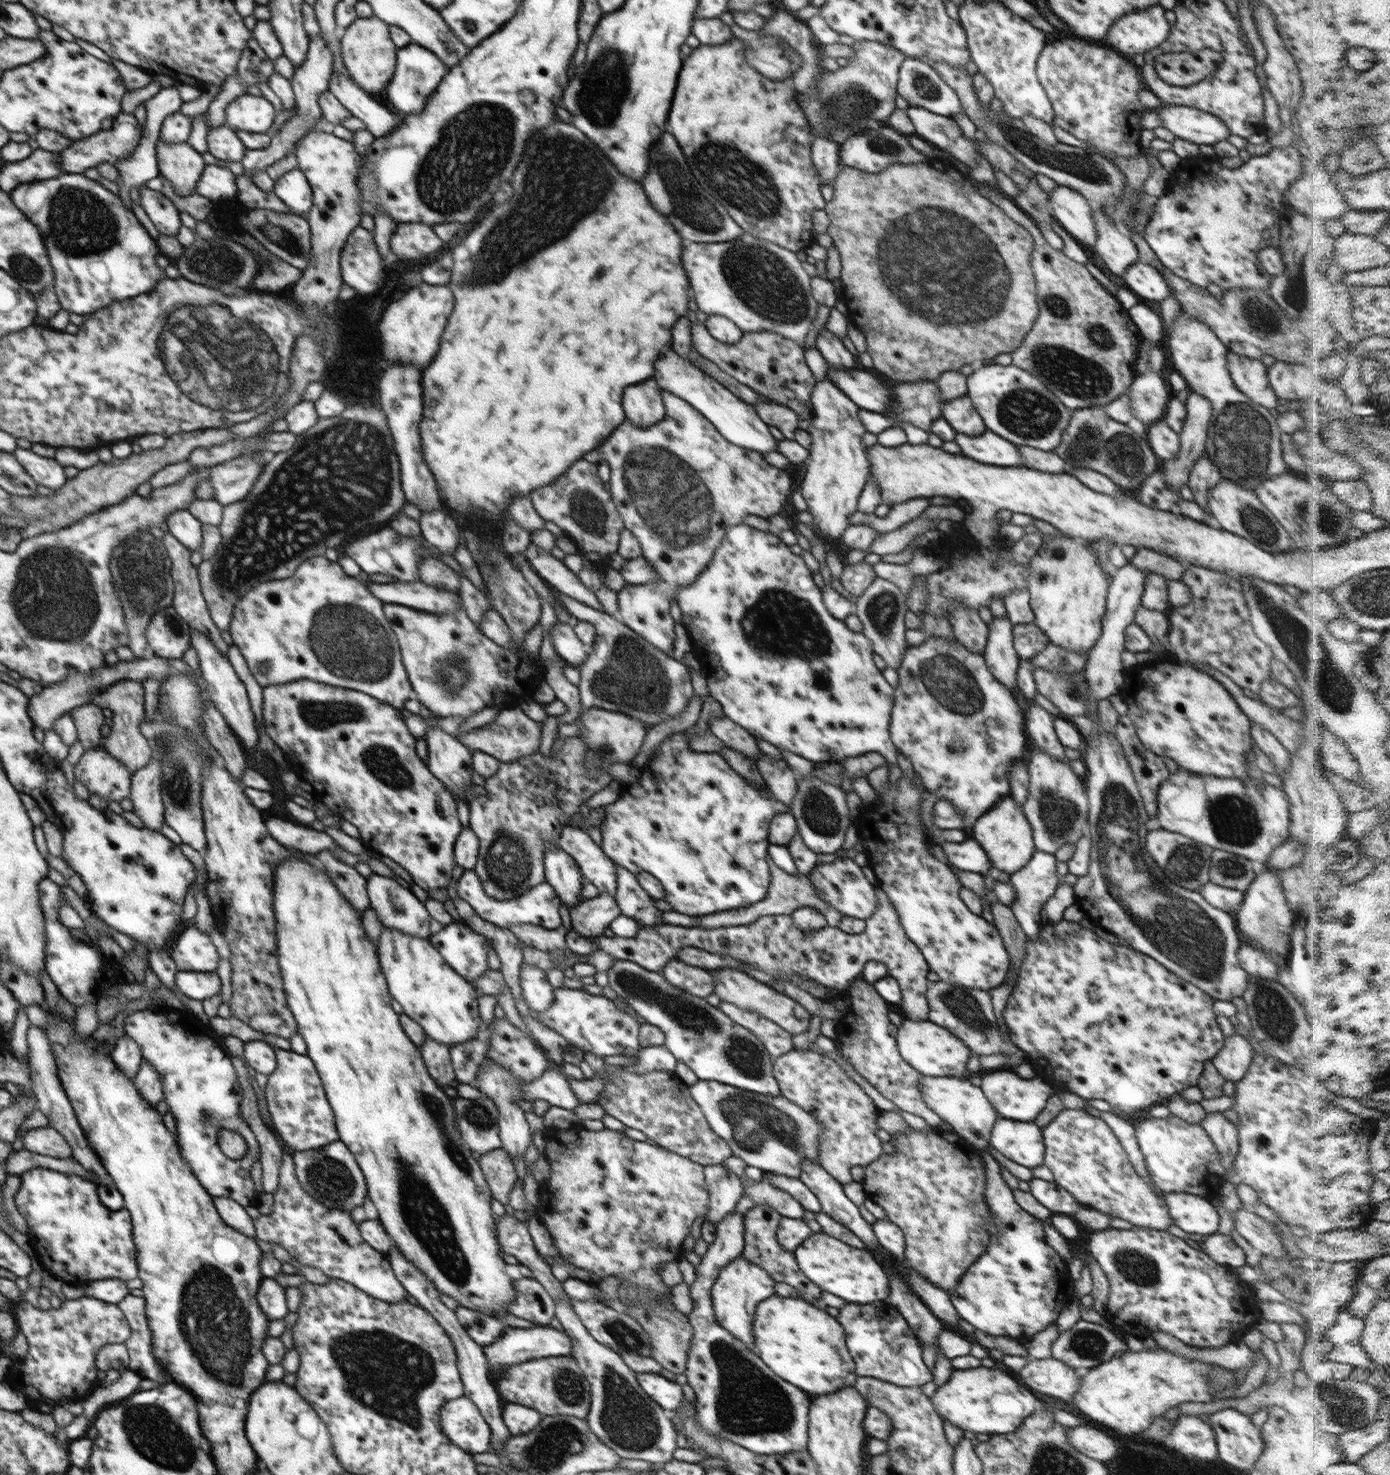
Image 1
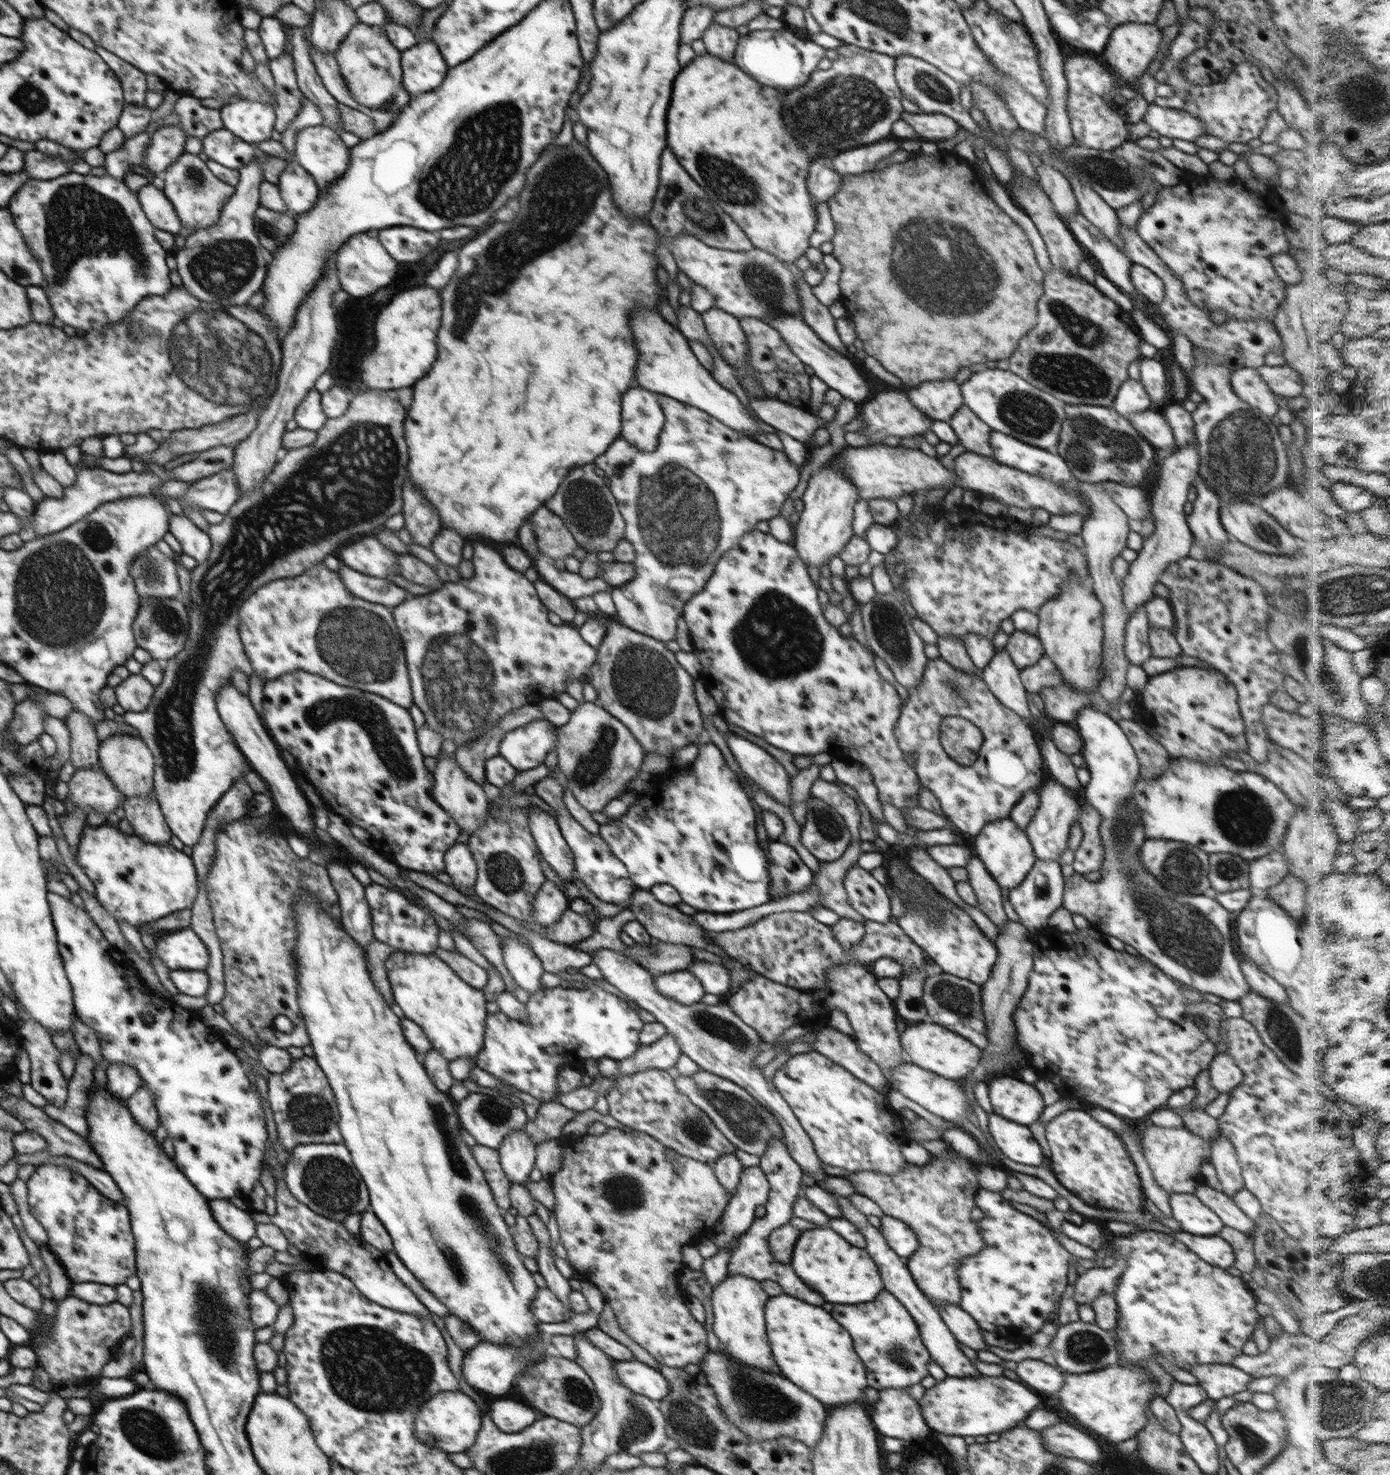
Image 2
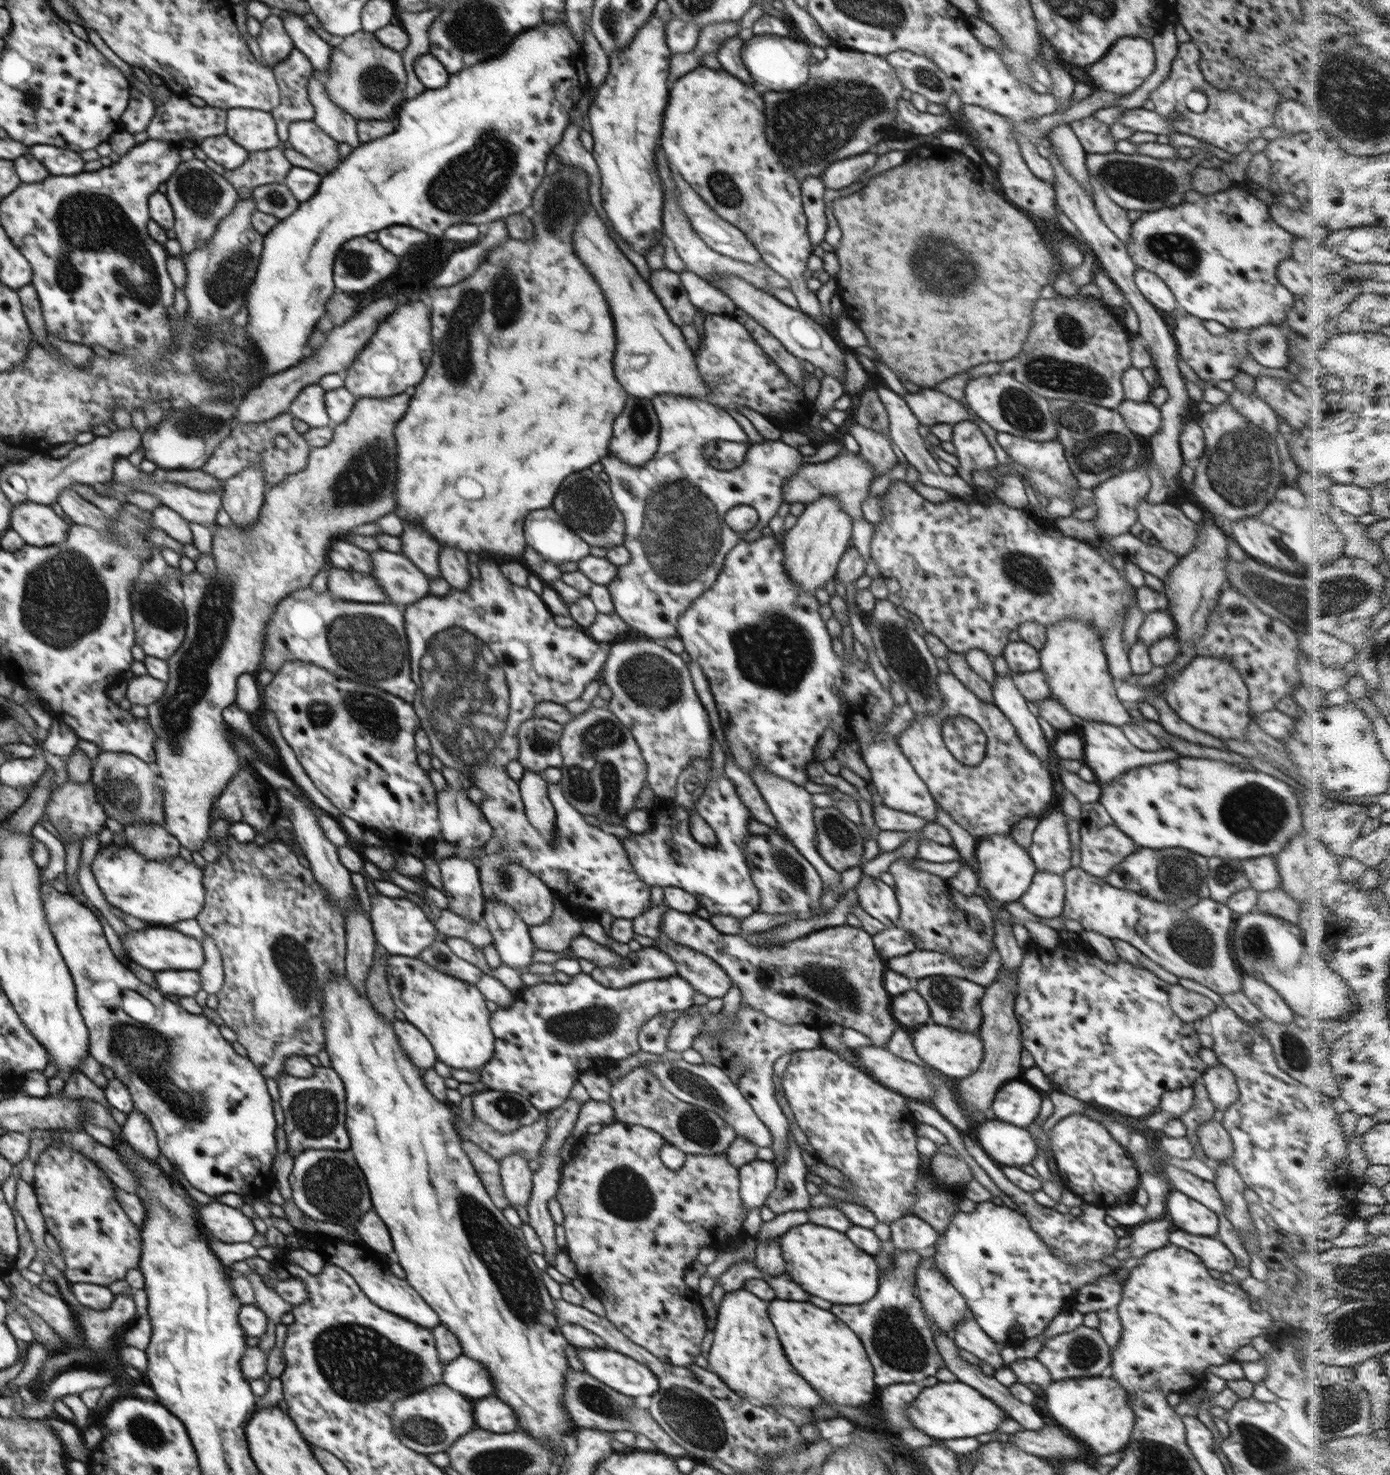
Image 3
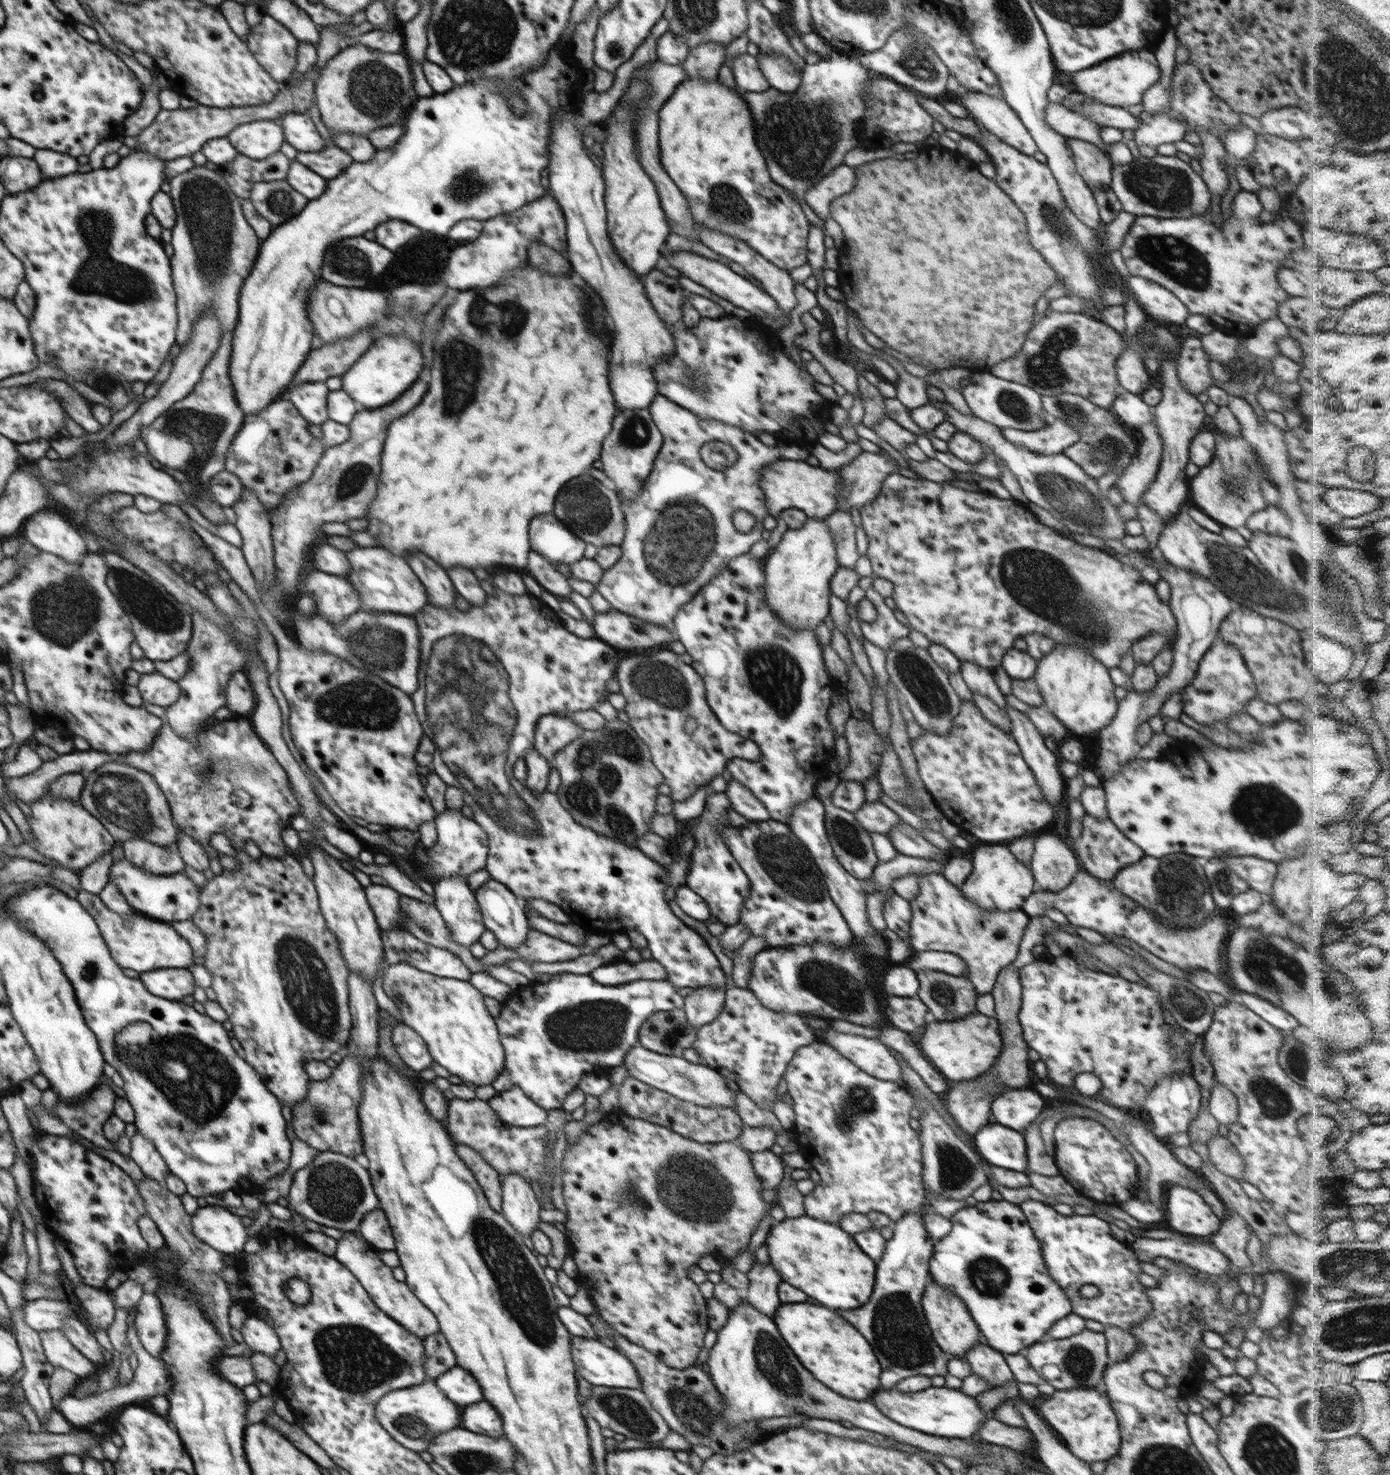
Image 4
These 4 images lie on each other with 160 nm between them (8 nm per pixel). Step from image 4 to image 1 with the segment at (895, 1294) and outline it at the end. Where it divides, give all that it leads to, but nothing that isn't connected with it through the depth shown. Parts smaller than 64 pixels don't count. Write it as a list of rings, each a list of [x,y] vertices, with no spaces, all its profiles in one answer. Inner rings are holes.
[[[889,1299],[870,1304],[846,1303],[840,1308],[838,1322],[846,1330],[846,1344],[854,1359],[856,1375],[877,1382],[888,1382],[896,1386],[922,1386],[933,1381],[933,1372],[923,1362],[923,1345],[906,1322],[906,1319],[893,1307]]]

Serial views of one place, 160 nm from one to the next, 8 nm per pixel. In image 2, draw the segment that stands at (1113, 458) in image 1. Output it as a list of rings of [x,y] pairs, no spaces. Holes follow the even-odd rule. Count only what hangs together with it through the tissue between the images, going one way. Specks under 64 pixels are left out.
[[[1065,404],[1066,420],[1060,430],[1057,452],[1067,462],[1072,476],[1084,483],[1116,482],[1139,487],[1148,482],[1156,450],[1112,407]]]

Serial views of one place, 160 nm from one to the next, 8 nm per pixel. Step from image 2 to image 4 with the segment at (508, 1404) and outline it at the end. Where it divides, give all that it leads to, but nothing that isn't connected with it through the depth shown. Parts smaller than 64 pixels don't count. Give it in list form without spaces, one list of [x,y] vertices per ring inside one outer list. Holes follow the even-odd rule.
[[[485,1400],[466,1406],[461,1415],[461,1427],[472,1433],[498,1439],[504,1434],[504,1425],[498,1411]]]

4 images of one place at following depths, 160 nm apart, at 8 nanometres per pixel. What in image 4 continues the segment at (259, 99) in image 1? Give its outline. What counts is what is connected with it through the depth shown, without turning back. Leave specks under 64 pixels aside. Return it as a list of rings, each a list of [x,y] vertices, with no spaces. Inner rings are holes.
[[[253,120],[236,126],[227,138],[241,155],[262,160],[284,144],[283,128],[276,120]]]

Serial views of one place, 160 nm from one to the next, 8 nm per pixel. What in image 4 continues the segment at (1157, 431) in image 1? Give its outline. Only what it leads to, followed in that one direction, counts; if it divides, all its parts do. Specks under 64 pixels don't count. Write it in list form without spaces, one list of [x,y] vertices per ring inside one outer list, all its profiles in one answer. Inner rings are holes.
[[[1126,390],[1114,399],[1110,411],[1128,429],[1138,430],[1155,419],[1153,407],[1145,404],[1141,395]]]

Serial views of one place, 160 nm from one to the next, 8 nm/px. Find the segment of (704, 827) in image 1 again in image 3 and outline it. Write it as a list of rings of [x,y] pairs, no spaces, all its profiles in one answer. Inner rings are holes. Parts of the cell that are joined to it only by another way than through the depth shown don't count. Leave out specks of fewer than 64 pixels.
[[[712,760],[709,763],[709,781],[706,785],[703,795],[695,803],[697,813],[704,818],[714,830],[717,843],[713,847],[707,847],[698,843],[690,834],[690,816],[691,814],[675,804],[674,800],[662,800],[657,808],[648,810],[650,817],[654,818],[655,825],[652,829],[648,829],[645,833],[632,833],[630,837],[622,838],[624,848],[627,850],[628,858],[634,867],[636,874],[640,875],[642,882],[648,884],[650,888],[659,887],[680,887],[688,894],[692,894],[696,898],[698,905],[707,910],[710,916],[722,914],[732,916],[736,919],[744,919],[758,912],[760,906],[760,892],[757,890],[752,881],[751,872],[752,865],[746,860],[744,854],[744,841],[750,832],[748,830],[748,821],[754,819],[750,814],[749,808],[744,806],[741,798],[738,796],[734,784],[725,775],[718,775],[711,768]]]

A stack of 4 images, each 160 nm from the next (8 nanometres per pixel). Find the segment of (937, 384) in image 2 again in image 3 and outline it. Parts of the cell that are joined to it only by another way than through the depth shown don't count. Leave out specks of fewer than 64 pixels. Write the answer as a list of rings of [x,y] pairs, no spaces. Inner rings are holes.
[[[924,387],[917,393],[908,393],[903,399],[913,417],[927,427],[936,424],[956,425],[972,418],[962,403],[938,391],[938,388]]]

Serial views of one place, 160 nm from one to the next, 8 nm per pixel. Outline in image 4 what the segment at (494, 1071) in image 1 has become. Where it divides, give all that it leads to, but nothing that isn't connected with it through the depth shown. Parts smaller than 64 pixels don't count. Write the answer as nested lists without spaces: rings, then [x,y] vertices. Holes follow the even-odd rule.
[[[511,1172],[502,1177],[501,1189],[503,1217],[520,1235],[531,1236],[541,1221],[539,1214],[542,1207],[537,1201],[536,1185]]]

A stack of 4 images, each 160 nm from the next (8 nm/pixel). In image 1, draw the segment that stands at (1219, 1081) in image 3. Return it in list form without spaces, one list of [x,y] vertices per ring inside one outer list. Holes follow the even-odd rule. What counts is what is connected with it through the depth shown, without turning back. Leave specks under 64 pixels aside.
[[[1234,1034],[1230,1038],[1225,1038],[1224,1046],[1211,1061],[1220,1076],[1226,1081],[1236,1083],[1244,1078],[1248,1067],[1252,1064],[1253,1052],[1248,1040]]]

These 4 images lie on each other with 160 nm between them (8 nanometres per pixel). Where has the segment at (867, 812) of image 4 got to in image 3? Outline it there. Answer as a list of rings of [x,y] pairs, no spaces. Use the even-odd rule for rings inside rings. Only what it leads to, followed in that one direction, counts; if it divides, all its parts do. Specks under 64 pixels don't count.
[[[882,803],[873,808],[873,817],[881,831],[920,831],[930,823],[925,818],[888,808]]]

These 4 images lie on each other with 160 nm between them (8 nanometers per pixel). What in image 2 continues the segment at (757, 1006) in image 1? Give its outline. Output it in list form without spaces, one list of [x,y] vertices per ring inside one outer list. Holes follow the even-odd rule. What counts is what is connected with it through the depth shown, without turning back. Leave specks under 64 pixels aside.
[[[696,961],[692,966],[688,966],[690,971],[704,987],[706,994],[716,994],[720,997],[730,989],[729,969],[720,964],[712,964],[712,962]]]

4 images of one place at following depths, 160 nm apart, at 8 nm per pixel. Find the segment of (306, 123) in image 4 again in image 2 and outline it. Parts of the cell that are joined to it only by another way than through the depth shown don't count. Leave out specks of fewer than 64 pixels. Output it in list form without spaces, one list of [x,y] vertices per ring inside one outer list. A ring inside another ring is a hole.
[[[324,124],[301,128],[295,136],[294,158],[315,178],[320,192],[344,174],[349,150],[339,132]]]

